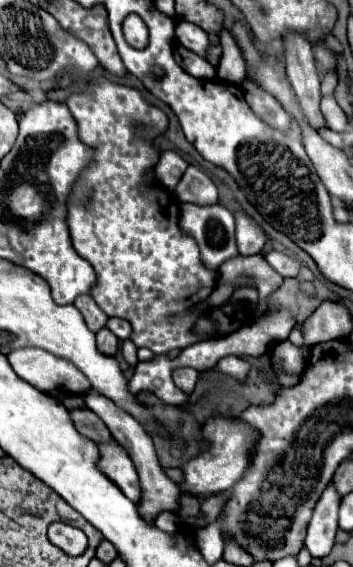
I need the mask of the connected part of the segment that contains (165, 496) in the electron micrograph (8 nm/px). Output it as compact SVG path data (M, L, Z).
M91 389L89 393L85 393L85 403L87 403L87 407L89 407L93 413L97 413L97 415L105 421L105 425L107 425L109 431L113 433L115 441L119 441L119 445L123 445L123 447L127 449L127 453L129 453L129 457L131 457L131 461L133 461L133 465L135 465L135 469L137 469L137 473L139 473L141 489L143 489L143 505L139 507L141 517L145 517L145 519L151 523L159 511L165 511L165 509L167 509L167 511L177 511L177 507L179 507L179 505L177 505L177 499L179 499L179 495L181 495L181 489L179 489L177 483L173 483L173 481L163 473L163 469L161 469L161 465L159 465L159 459L157 459L157 453L155 453L155 445L153 445L151 435L147 435L147 431L145 431L133 417L129 417L129 413L125 413L125 411L119 409L119 407L115 407L113 401L109 401L107 397L103 397L103 395L97 393L95 389Z

